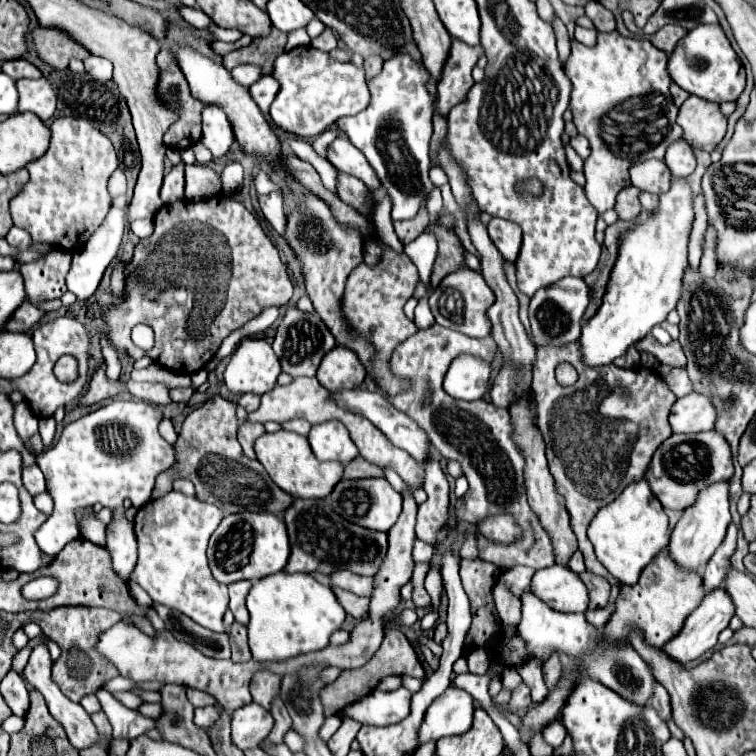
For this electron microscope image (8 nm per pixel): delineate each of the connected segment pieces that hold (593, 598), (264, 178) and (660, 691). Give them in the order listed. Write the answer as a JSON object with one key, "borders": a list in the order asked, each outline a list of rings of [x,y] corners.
{"borders":[[[[581,572],[579,578],[585,582],[587,590],[589,590],[589,610],[595,608],[605,608],[609,602],[609,582],[601,580],[601,576],[593,576],[591,572]]],[[[261,171],[253,180],[255,189],[259,195],[266,195],[275,191],[278,188],[276,184],[274,184],[270,177]]],[[[657,684],[655,692],[653,692],[651,706],[657,710],[657,714],[659,714],[661,718],[667,720],[667,718],[671,716],[671,712],[669,712],[669,694],[667,694],[667,690],[665,690],[661,684]]]]}

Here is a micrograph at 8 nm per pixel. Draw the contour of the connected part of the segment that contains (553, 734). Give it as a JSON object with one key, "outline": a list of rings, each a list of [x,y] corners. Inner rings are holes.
{"outline":[[[553,722],[553,724],[547,724],[545,728],[543,728],[543,738],[547,740],[547,744],[551,744],[553,748],[557,748],[557,746],[561,746],[561,742],[563,742],[563,738],[565,738],[565,726],[561,724],[561,722]]]}

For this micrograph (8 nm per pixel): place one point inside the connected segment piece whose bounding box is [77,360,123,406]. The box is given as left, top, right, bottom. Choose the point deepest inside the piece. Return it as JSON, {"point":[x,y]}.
{"point":[100,387]}

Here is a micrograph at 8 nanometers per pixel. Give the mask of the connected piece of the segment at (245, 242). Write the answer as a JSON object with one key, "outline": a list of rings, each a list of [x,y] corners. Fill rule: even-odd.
{"outline":[[[213,196],[213,198],[207,198],[207,200],[199,200],[199,202],[179,200],[179,202],[173,202],[173,204],[163,206],[163,208],[155,214],[155,220],[153,220],[153,222],[155,222],[155,232],[153,232],[149,238],[141,240],[141,242],[135,246],[133,260],[129,262],[129,268],[127,268],[127,286],[125,286],[125,298],[123,298],[123,302],[117,304],[117,306],[113,306],[113,308],[105,308],[105,332],[107,332],[111,344],[113,344],[117,350],[125,350],[125,352],[127,352],[129,356],[133,356],[135,360],[141,358],[145,352],[133,344],[133,340],[131,340],[131,328],[133,328],[135,324],[147,324],[147,326],[151,326],[153,332],[155,332],[155,346],[153,346],[147,354],[149,354],[157,364],[169,368],[171,372],[193,374],[193,372],[205,368],[205,364],[215,356],[215,352],[219,350],[221,342],[223,342],[231,332],[243,328],[243,324],[249,322],[251,318],[255,318],[261,310],[265,310],[265,308],[269,308],[269,306],[285,306],[285,304],[291,300],[291,296],[293,296],[293,284],[291,284],[291,280],[289,280],[289,276],[287,276],[285,264],[281,262],[277,248],[275,248],[275,246],[271,244],[271,240],[265,236],[265,232],[263,232],[261,224],[257,222],[257,218],[255,218],[241,202],[237,202],[235,198],[231,198],[231,196]],[[197,222],[201,222],[201,224],[205,224],[205,228],[213,228],[213,230],[183,230],[185,226],[189,228],[189,226],[193,226],[193,224],[197,224]],[[219,248],[229,248],[229,252],[231,252],[229,258],[221,258],[223,250],[219,250]]]}

